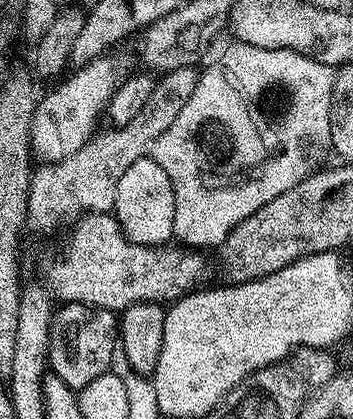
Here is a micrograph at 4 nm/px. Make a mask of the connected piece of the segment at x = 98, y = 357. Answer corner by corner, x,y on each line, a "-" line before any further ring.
76,302
66,303
64,306
58,307
53,314
53,321
49,323
49,362
48,367
51,369
52,375
58,376
63,382
67,382
67,386
74,390
86,388
91,382
95,382
95,378
99,378
105,372
110,371
114,366
113,355
116,357
119,352
119,320
114,313
107,311
105,308
93,308
90,304
78,304

